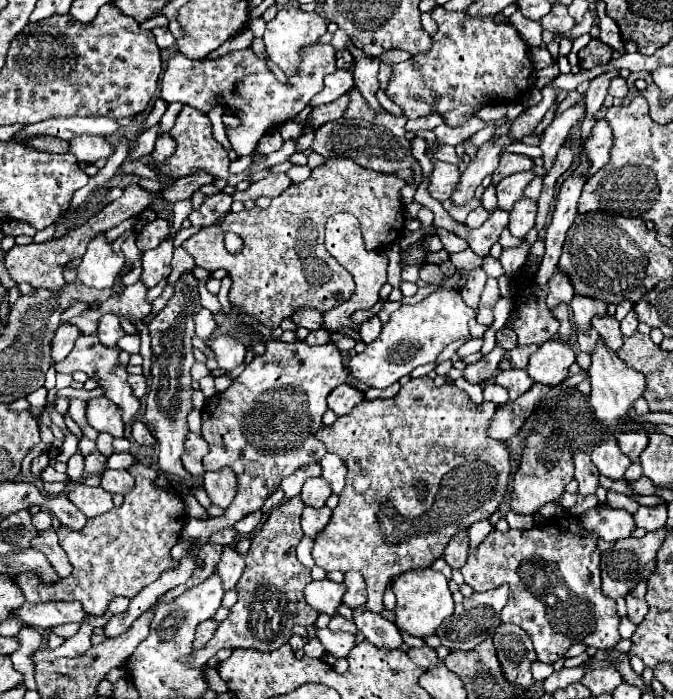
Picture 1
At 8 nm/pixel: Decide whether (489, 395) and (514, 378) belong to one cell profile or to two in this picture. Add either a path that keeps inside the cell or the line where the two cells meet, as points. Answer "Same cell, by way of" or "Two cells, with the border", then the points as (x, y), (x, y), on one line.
Two cells, with the border (494, 383), (496, 385), (501, 385), (502, 387), (504, 387), (505, 390), (508, 390), (508, 402)

